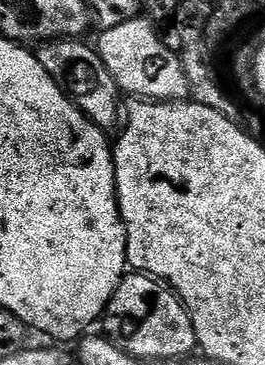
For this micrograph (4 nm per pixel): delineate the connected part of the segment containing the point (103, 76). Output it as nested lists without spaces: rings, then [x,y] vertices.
[[[77,37],[50,39],[48,43],[40,44],[36,48],[35,54],[39,65],[43,65],[43,69],[47,69],[49,76],[57,82],[61,90],[72,99],[73,104],[94,125],[106,133],[116,132],[123,119],[123,107],[121,111],[123,92],[118,87],[115,77],[111,77],[111,69],[107,69],[96,46],[89,44],[88,47],[87,44],[81,42],[85,41]]]

